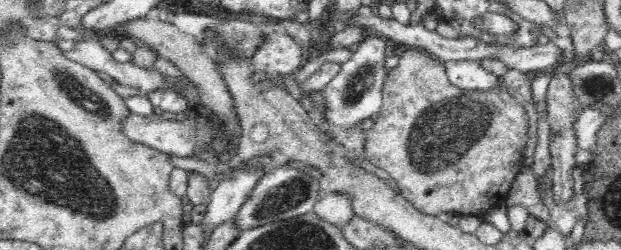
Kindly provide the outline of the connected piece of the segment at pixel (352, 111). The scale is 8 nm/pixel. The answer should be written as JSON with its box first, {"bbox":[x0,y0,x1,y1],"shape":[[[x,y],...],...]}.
{"bbox":[323,37,386,123],"shape":[[[366,37],[355,46],[355,53],[347,63],[341,65],[338,75],[323,89],[327,101],[329,119],[335,123],[359,123],[380,111],[382,105],[382,80],[386,77],[385,38]]]}

